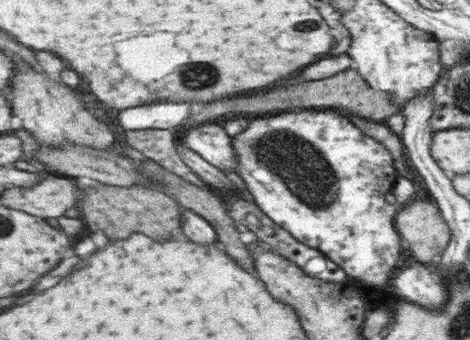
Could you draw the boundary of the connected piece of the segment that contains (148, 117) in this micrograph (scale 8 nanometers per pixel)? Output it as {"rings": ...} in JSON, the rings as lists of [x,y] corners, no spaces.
{"rings":[[[149,104],[149,106],[123,110],[117,122],[125,132],[147,128],[175,130],[191,115],[193,115],[191,104]]]}

